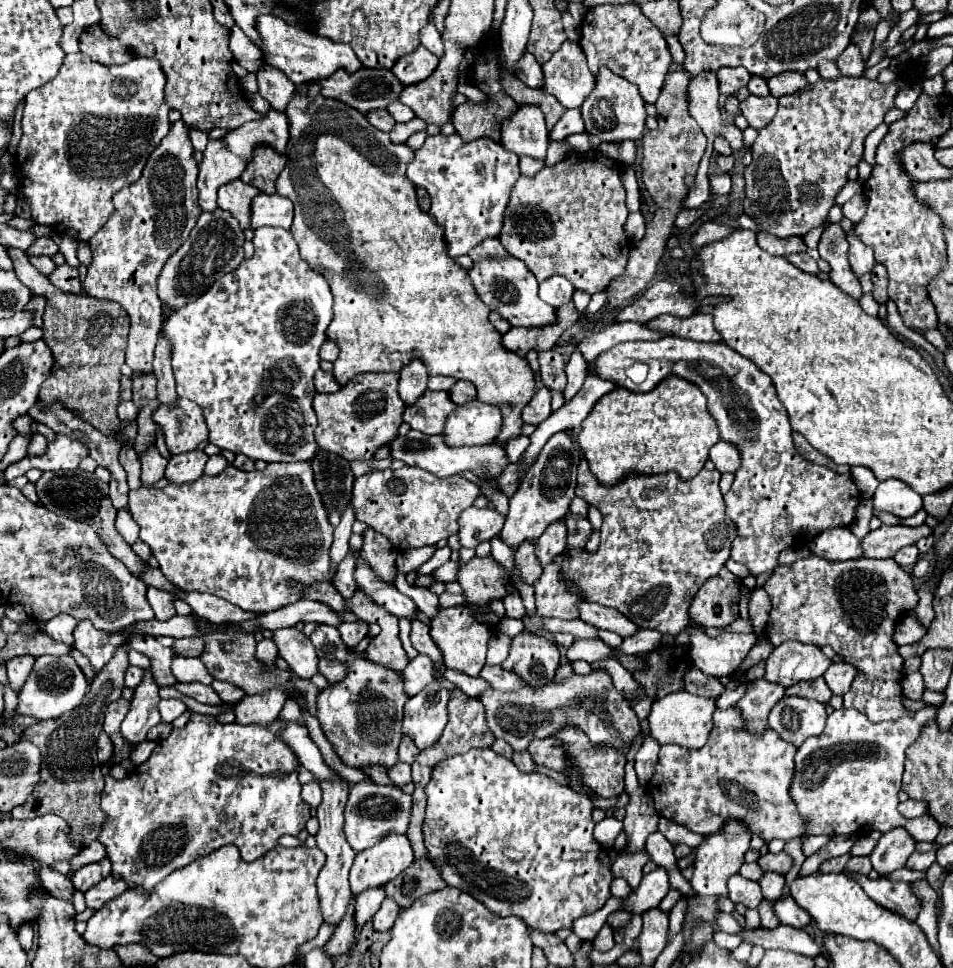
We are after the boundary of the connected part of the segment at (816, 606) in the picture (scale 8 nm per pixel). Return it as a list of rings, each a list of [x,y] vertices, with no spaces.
[[[811,555],[791,565],[777,565],[765,583],[765,591],[773,603],[765,629],[773,647],[789,639],[817,647],[829,645],[845,663],[857,669],[857,679],[843,695],[843,707],[865,713],[873,723],[899,721],[903,715],[913,715],[903,705],[903,657],[893,641],[895,625],[919,601],[913,577],[905,569],[893,559],[825,561]]]

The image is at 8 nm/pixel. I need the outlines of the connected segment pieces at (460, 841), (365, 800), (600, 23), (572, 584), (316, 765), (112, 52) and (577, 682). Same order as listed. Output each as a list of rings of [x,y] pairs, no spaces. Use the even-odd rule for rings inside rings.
[[[471,749],[467,753],[459,753],[453,757],[445,757],[441,763],[437,763],[433,767],[431,773],[431,781],[425,787],[427,793],[427,811],[425,811],[425,823],[423,823],[423,835],[425,835],[425,845],[429,851],[429,859],[433,861],[433,865],[437,865],[441,877],[447,881],[447,885],[451,887],[459,887],[463,891],[467,891],[469,895],[477,897],[491,913],[507,917],[507,915],[515,915],[519,919],[523,919],[527,923],[529,929],[541,929],[545,933],[555,933],[563,927],[571,927],[573,921],[577,917],[589,915],[597,909],[601,909],[605,905],[605,901],[611,897],[611,881],[613,881],[613,873],[611,867],[605,863],[599,863],[599,853],[601,853],[601,845],[595,841],[593,837],[593,819],[591,819],[591,799],[585,793],[575,793],[571,787],[557,783],[555,779],[547,777],[547,775],[539,775],[539,773],[521,773],[511,759],[497,755],[493,749]]]
[[[361,781],[351,787],[345,805],[345,837],[351,849],[359,853],[367,847],[373,847],[389,833],[405,833],[409,819],[411,819],[411,795],[405,795],[399,787]]]
[[[597,5],[589,9],[583,19],[581,49],[587,55],[587,63],[593,75],[601,65],[609,67],[615,75],[635,83],[645,103],[655,103],[671,65],[671,53],[665,35],[641,13],[639,5]]]
[[[581,457],[575,495],[583,497],[589,505],[599,507],[599,511],[603,513],[603,525],[601,543],[595,553],[589,553],[587,549],[565,549],[567,559],[561,565],[561,579],[567,583],[569,591],[581,595],[583,601],[599,603],[621,611],[623,615],[633,619],[637,627],[657,629],[663,635],[679,635],[689,623],[687,611],[691,603],[691,593],[695,595],[709,577],[721,571],[721,567],[731,557],[733,537],[737,537],[737,527],[725,513],[719,477],[721,473],[717,469],[701,469],[691,479],[681,479],[677,473],[627,473],[615,487],[605,487],[593,477],[585,457]]]
[[[287,723],[287,727],[281,731],[281,737],[295,751],[301,765],[305,769],[309,769],[317,779],[337,779],[337,775],[323,761],[319,747],[309,737],[307,727],[303,727],[299,723]]]
[[[99,23],[87,27],[79,37],[79,49],[89,59],[101,63],[101,65],[123,65],[125,61],[131,61],[135,53],[117,41],[117,37],[105,37]]]
[[[591,671],[589,675],[575,673],[573,677],[565,677],[565,681],[553,681],[537,691],[527,689],[527,687],[517,689],[517,691],[485,689],[485,693],[477,699],[485,707],[485,719],[487,719],[487,727],[491,729],[491,733],[495,737],[505,739],[513,749],[527,749],[529,741],[535,737],[551,737],[553,733],[557,733],[557,729],[561,729],[565,725],[577,725],[589,737],[589,741],[593,741],[593,745],[613,745],[615,749],[625,747],[627,749],[625,755],[627,755],[633,739],[637,739],[637,735],[641,733],[635,711],[631,709],[631,705],[625,699],[621,699],[619,691],[615,689],[615,685],[611,681],[611,675],[605,671]]]

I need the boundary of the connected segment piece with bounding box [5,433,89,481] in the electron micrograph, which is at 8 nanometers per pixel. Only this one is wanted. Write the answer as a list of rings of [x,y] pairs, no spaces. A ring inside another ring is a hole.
[[[59,433],[55,435],[53,441],[47,443],[47,451],[43,455],[27,455],[21,461],[11,463],[5,469],[5,479],[11,481],[19,475],[25,475],[29,469],[41,469],[41,471],[71,469],[73,471],[87,455],[89,455],[89,447],[85,443]]]

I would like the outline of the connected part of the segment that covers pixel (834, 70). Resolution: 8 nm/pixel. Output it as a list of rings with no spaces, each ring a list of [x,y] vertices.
[[[821,61],[821,65],[817,65],[817,73],[821,75],[821,79],[831,81],[841,77],[841,71],[837,67],[837,61]]]

